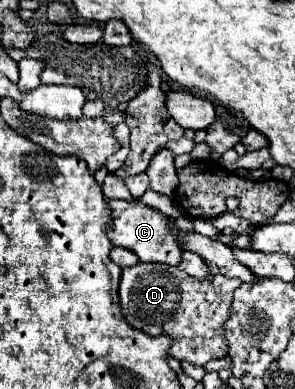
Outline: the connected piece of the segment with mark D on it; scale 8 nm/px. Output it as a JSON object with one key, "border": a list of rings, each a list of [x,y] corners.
{"border":[[[140,262],[122,270],[118,294],[122,312],[134,328],[150,336],[172,336],[176,342],[170,348],[170,356],[180,362],[190,362],[192,366],[204,366],[210,360],[226,356],[228,352],[228,342],[222,328],[228,320],[232,294],[240,284],[242,280],[226,278],[214,266],[210,266],[208,280],[196,280],[178,266]]]}

